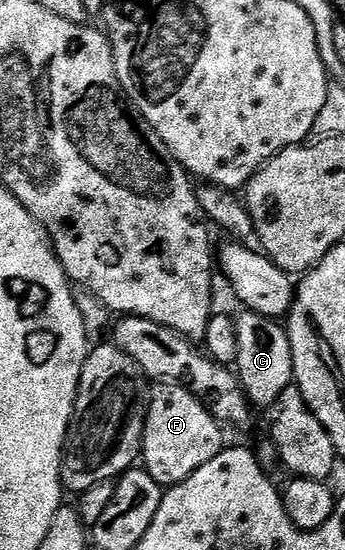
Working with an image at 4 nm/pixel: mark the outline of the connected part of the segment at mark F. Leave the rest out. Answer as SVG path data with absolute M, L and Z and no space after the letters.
M158 382L153 385L146 405L140 460L156 483L169 486L184 482L184 478L200 470L204 462L212 462L212 458L222 452L222 428L214 421L209 410L199 397L187 388L181 388L179 384Z

